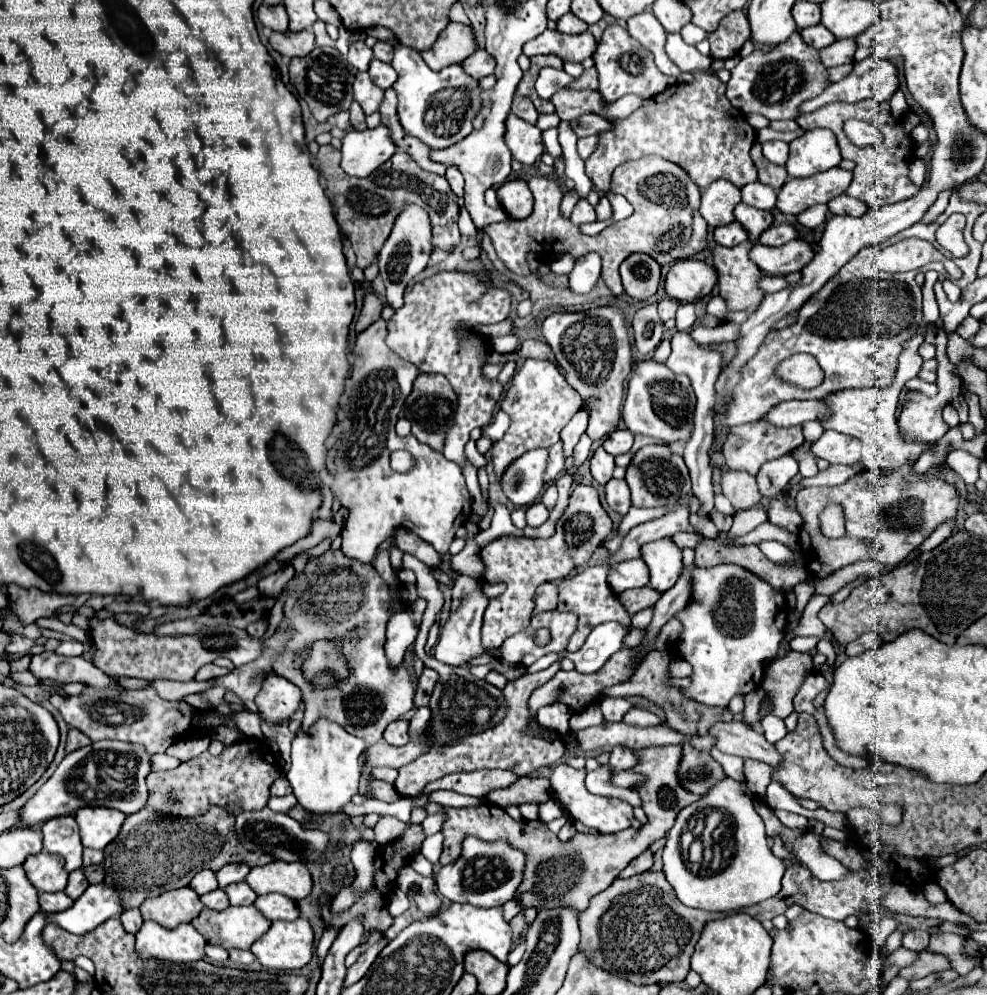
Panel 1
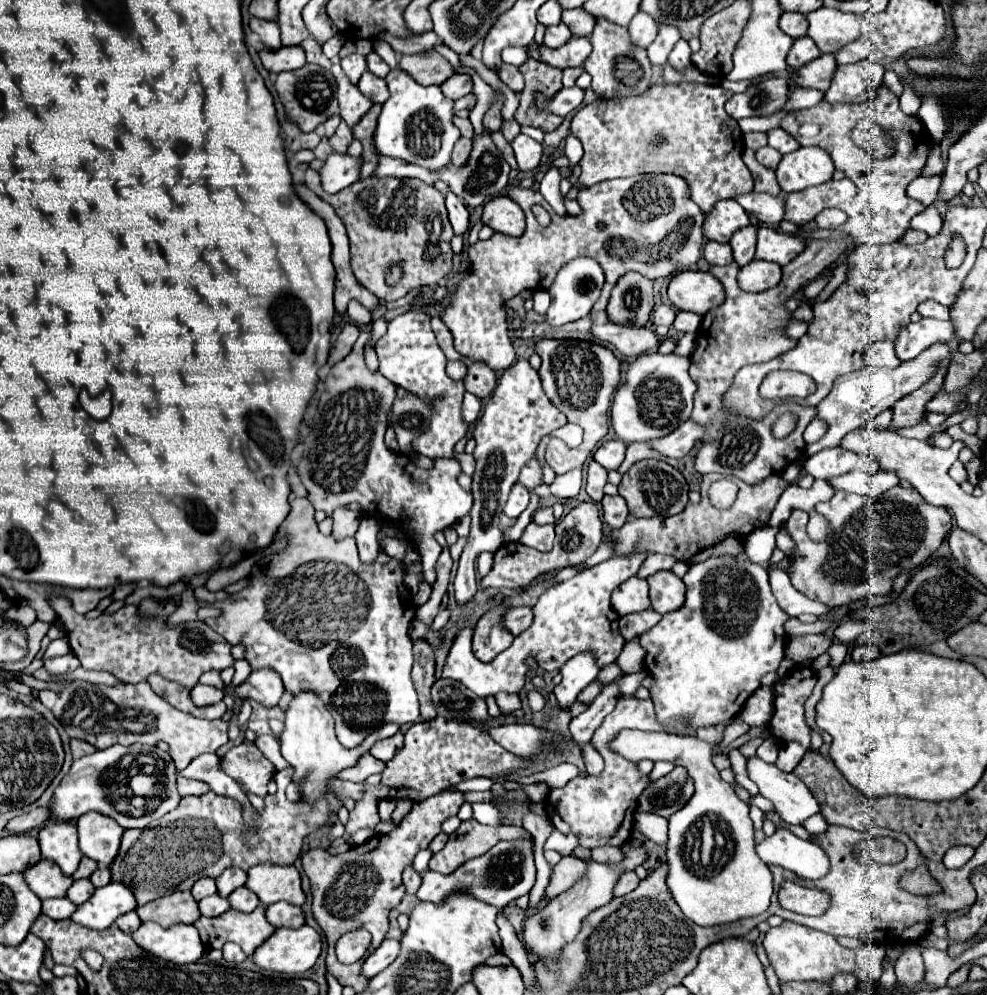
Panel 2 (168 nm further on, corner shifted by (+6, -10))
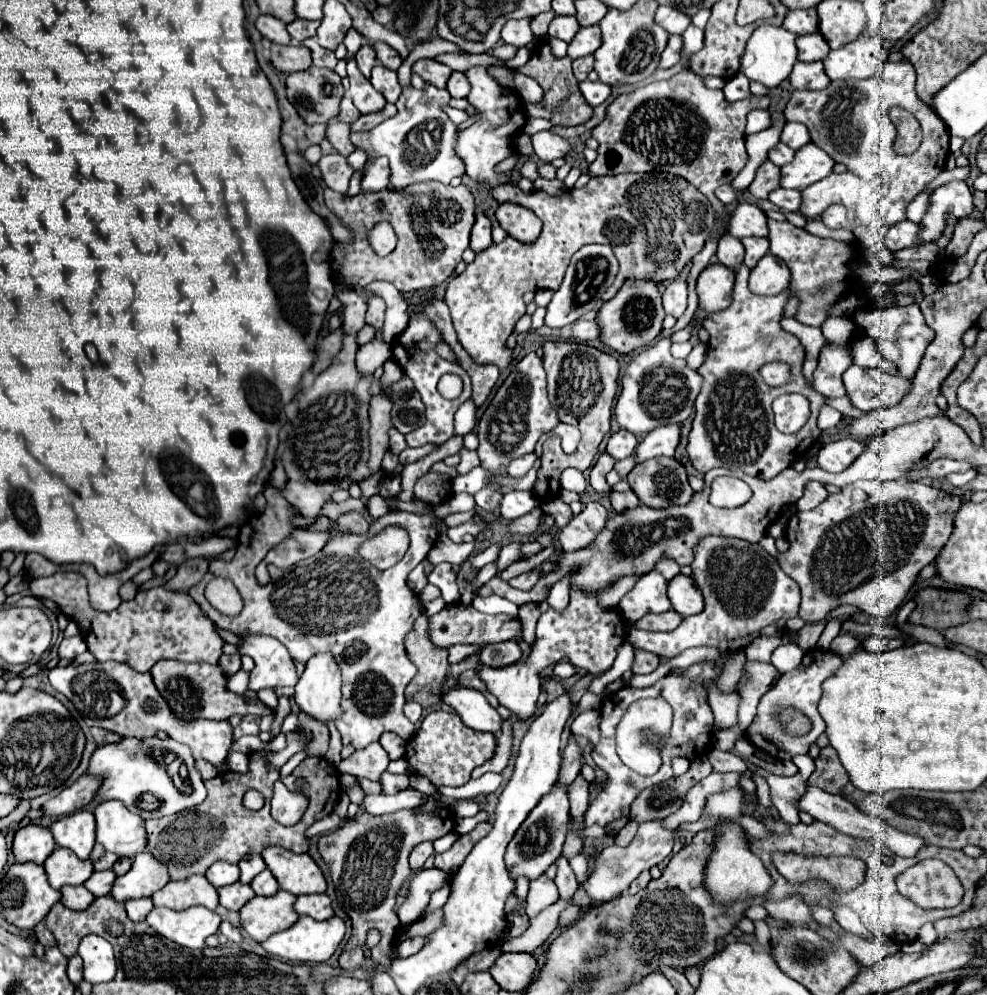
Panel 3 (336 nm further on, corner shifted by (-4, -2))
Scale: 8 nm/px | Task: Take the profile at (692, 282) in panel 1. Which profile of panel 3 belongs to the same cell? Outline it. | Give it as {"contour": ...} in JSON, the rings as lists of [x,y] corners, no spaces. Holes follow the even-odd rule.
{"contour":[[[722,263],[708,265],[696,281],[698,307],[710,315],[714,311],[722,311],[732,303],[734,289],[734,271],[724,267]]]}

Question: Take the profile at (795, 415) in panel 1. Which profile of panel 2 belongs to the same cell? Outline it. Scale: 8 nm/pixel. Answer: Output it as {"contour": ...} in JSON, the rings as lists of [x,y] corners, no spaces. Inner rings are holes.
{"contour":[[[936,343],[934,347],[920,353],[916,359],[900,363],[896,369],[884,369],[884,367],[864,367],[860,371],[842,375],[836,379],[832,391],[824,397],[824,401],[816,407],[818,415],[824,421],[828,421],[828,433],[818,442],[809,444],[805,448],[805,456],[809,457],[826,448],[832,449],[840,445],[842,437],[858,427],[864,427],[870,419],[880,415],[886,409],[892,409],[898,399],[904,395],[910,395],[916,391],[922,383],[926,383],[936,373],[936,363],[942,361],[942,357],[948,355],[948,343]]]}

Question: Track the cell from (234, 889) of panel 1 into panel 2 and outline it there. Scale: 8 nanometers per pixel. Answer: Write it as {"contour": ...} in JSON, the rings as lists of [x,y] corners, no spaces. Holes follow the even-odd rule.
{"contour":[[[238,887],[230,897],[230,907],[238,909],[238,911],[244,911],[244,913],[252,913],[258,905],[260,905],[260,899],[254,891],[250,891],[248,887]]]}

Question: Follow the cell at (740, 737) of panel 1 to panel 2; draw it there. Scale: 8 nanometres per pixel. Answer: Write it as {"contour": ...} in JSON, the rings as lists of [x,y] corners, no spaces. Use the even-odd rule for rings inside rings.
{"contour":[[[750,757],[748,775],[758,785],[760,795],[774,803],[780,819],[802,825],[808,817],[820,813],[820,803],[794,773],[784,773],[760,757]]]}

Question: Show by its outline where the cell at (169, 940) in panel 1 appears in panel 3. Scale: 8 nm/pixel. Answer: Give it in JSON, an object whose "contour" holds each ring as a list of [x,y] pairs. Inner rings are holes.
{"contour":[[[154,907],[150,911],[150,915],[146,917],[146,921],[162,937],[178,943],[180,947],[190,947],[190,949],[204,949],[206,937],[216,933],[220,923],[222,923],[220,915],[216,915],[214,911],[206,911],[206,907],[188,907],[186,911],[172,911],[172,909],[166,909],[166,907],[162,907],[162,909]]]}

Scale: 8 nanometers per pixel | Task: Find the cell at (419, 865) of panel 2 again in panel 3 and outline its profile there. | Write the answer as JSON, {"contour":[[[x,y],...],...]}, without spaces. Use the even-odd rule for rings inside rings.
{"contour":[[[452,831],[452,833],[444,835],[442,839],[436,839],[436,841],[434,841],[434,851],[436,851],[436,853],[446,851],[446,849],[456,841],[456,839],[458,839],[458,833],[456,833],[456,831]]]}

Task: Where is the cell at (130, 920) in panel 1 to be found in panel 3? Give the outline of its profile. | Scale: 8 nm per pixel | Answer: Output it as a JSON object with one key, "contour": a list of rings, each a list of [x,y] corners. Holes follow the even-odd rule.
{"contour":[[[132,899],[130,903],[126,903],[126,913],[132,921],[144,921],[152,907],[152,899]]]}

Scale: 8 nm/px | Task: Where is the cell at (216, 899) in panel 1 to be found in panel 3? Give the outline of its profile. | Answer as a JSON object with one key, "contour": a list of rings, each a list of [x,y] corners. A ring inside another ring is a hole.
{"contour":[[[232,883],[232,885],[226,885],[226,887],[218,889],[218,895],[220,895],[220,905],[222,907],[232,909],[232,911],[240,911],[254,897],[254,891],[248,885]]]}

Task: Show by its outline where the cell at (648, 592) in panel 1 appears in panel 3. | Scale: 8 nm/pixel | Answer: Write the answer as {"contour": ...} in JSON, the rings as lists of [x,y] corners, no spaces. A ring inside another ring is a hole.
{"contour":[[[670,609],[666,613],[648,613],[642,619],[638,619],[634,627],[646,631],[672,631],[674,627],[678,627],[678,621],[682,621],[682,615]]]}

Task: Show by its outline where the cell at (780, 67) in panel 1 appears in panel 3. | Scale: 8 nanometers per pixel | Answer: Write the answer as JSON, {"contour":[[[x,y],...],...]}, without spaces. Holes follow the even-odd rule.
{"contour":[[[738,73],[732,79],[726,81],[724,85],[724,95],[728,101],[742,101],[742,99],[750,99],[750,89],[748,89],[748,79],[746,75]]]}

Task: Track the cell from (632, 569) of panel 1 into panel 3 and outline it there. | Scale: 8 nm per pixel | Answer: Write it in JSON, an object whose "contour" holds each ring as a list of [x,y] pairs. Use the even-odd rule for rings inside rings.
{"contour":[[[656,571],[642,575],[640,581],[622,597],[618,605],[622,617],[632,625],[634,621],[638,621],[638,617],[646,613],[668,611],[672,605],[666,597],[666,585],[666,579]]]}

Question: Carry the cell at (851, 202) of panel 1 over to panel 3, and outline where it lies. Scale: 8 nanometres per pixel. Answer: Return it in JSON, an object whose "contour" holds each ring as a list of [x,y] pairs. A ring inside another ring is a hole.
{"contour":[[[830,205],[830,207],[822,213],[822,221],[824,221],[826,227],[830,227],[830,229],[842,229],[842,227],[848,227],[846,207],[844,207],[844,205]]]}

